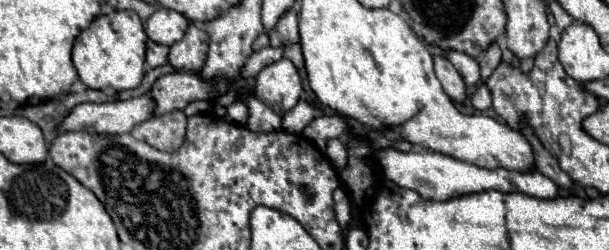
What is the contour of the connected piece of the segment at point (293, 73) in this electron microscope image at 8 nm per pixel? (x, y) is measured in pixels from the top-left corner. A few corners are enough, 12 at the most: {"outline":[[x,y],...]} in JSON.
{"outline":[[281,58],[257,74],[255,96],[277,114],[299,102],[299,72]]}

